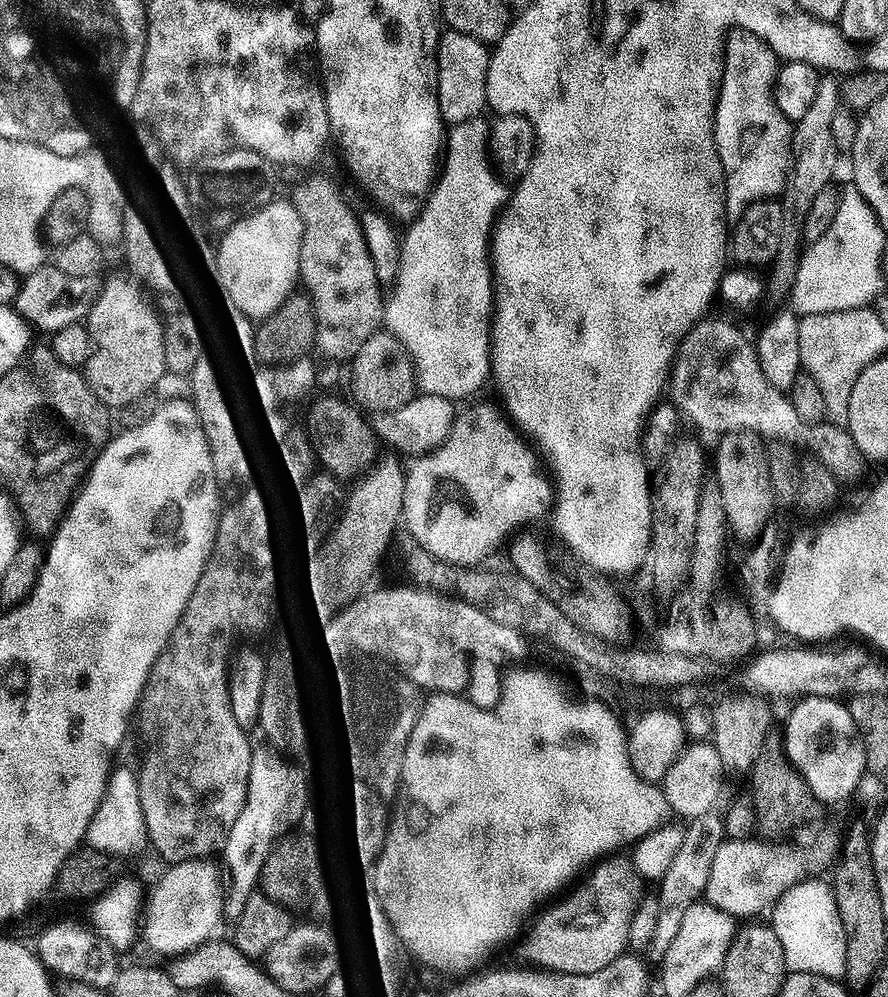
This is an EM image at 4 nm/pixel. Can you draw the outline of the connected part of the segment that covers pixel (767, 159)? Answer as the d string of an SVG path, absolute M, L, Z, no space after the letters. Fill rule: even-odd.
M733 28L724 37L724 69L720 72L720 86L716 97L716 121L714 138L718 158L724 171L726 186L726 214L729 225L734 226L740 215L756 200L776 198L783 193L784 178L788 174L788 161L792 155L793 121L785 118L778 110L774 95L774 81L778 71L778 56L772 53L767 39L755 36L744 28Z

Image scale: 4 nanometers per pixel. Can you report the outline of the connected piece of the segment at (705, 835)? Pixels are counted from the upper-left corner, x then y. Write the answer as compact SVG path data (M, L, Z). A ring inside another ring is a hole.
M709 814L697 819L693 824L696 825L692 829L690 827L687 829L684 845L678 858L670 862L670 870L666 870L663 880L658 884L660 914L652 931L650 943L646 948L649 961L663 961L678 934L678 926L682 926L682 918L686 918L686 910L690 910L690 906L701 903L702 897L708 890L708 879L710 868L714 866L714 856L718 846L726 839L724 821L719 815L716 817L716 814Z

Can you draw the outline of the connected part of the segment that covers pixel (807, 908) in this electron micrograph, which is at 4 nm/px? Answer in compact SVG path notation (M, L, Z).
M805 878L780 895L771 909L770 923L782 942L785 965L791 971L825 976L839 981L846 973L848 939L838 914L838 902L832 885L824 878Z

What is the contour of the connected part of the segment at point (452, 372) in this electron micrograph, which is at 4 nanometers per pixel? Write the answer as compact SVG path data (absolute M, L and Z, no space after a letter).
M483 115L475 116L474 118L470 118L466 122L462 122L461 124L453 124L451 125L450 131L446 136L446 151L442 156L442 167L439 169L436 183L432 186L432 195L428 197L424 202L424 207L420 210L420 215L416 217L415 220L411 221L410 227L412 228L407 233L406 231L402 236L402 243L400 245L400 267L397 269L396 279L394 281L394 287L396 290L391 292L390 297L386 302L386 324L391 331L397 333L401 340L404 341L408 346L409 352L412 354L412 359L416 362L416 371L418 373L418 388L421 393L427 394L429 396L442 396L445 398L457 398L456 396L472 396L476 391L479 390L480 387L483 386L487 380L490 380L492 376L492 322L494 319L494 277L492 275L492 266L490 263L490 237L493 233L493 229L496 226L497 217L500 216L502 209L506 204L509 203L510 197L510 188L509 185L506 186L502 181L499 180L501 177L498 175L497 169L494 167L494 161L490 155L490 124L489 121L484 121L485 117Z

